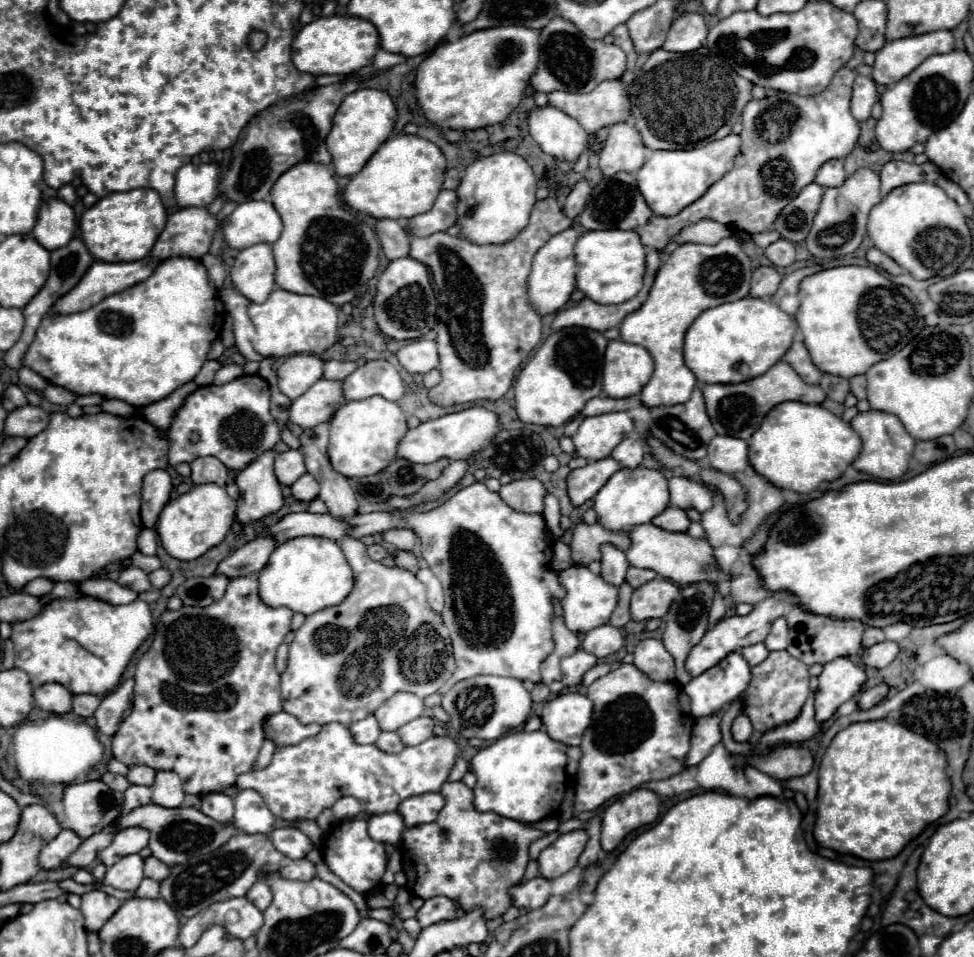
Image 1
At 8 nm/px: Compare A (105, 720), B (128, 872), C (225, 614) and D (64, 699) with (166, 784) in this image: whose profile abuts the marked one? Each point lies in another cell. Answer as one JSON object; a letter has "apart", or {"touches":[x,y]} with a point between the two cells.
{"A":"apart","B":"apart","C":{"touches":[178,777]},"D":"apart"}

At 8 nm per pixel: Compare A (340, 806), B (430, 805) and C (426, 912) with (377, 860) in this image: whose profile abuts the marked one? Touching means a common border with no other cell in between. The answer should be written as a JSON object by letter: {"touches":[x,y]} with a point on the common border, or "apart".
{"A":{"touches":[350,818]},"B":"apart","C":"apart"}

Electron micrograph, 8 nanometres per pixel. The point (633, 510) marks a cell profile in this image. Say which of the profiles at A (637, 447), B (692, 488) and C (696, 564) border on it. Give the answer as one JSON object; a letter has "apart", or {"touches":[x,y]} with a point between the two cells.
{"A":{"touches":[631,467]},"B":{"touches":[668,492]},"C":{"touches":[639,525]}}

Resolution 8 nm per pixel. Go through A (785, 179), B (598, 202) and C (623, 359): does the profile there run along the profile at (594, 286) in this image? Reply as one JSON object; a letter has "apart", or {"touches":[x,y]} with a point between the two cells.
{"A":{"touches":[640,240]},"B":{"touches":[609,229]},"C":"apart"}

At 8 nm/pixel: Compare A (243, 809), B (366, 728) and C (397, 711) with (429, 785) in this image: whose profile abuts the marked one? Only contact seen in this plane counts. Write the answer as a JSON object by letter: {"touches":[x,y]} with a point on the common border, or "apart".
{"A":{"touches":[262,799]},"B":{"touches":[355,741]},"C":"apart"}

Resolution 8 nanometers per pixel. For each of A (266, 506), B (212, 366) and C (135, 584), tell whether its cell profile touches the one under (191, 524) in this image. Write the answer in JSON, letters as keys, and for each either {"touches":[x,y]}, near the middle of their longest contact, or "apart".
{"A":{"touches":[235,510]},"B":"apart","C":"apart"}

